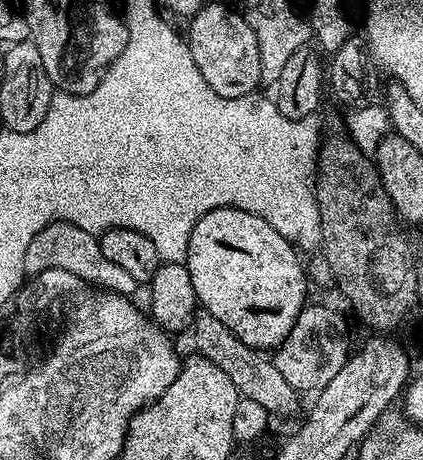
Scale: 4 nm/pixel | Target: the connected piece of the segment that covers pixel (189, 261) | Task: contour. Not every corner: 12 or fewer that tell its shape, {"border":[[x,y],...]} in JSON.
{"border":[[263,218],[195,222],[197,302],[275,350],[307,303],[298,249]]}

